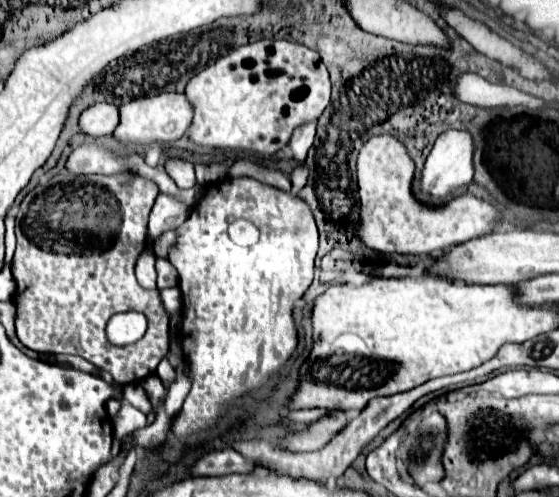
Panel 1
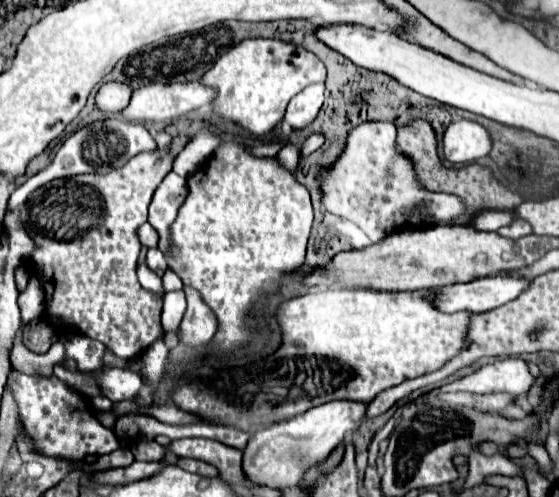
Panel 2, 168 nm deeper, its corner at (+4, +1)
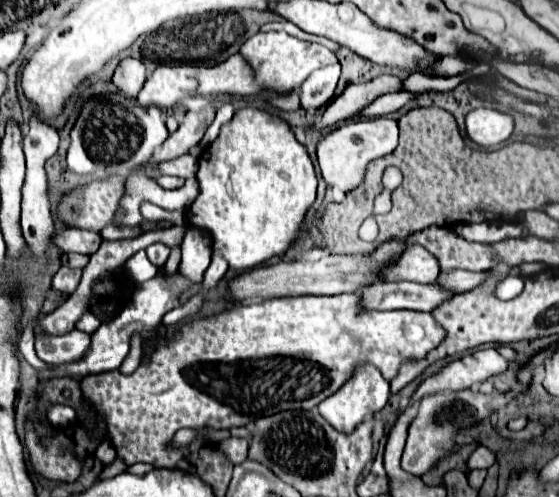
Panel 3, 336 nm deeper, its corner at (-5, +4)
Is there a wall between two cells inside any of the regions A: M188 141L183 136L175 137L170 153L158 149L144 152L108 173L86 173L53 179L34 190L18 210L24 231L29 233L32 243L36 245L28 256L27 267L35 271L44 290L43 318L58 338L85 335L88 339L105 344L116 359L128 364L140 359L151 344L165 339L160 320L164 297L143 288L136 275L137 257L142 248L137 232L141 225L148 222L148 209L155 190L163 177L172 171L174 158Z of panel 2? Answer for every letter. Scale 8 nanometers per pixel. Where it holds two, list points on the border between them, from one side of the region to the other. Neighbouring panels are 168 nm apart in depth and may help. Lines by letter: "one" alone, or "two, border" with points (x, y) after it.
A: one

